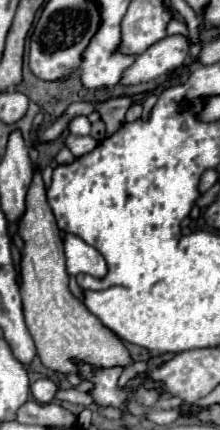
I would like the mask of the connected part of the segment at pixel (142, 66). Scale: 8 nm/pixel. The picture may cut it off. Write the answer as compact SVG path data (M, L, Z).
M168 35L162 41L154 43L146 53L138 55L138 61L122 75L122 85L136 85L152 81L172 69L178 69L190 51L188 37Z

